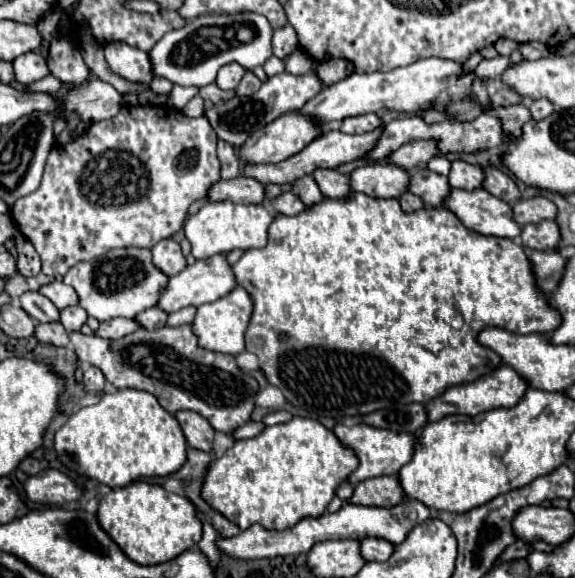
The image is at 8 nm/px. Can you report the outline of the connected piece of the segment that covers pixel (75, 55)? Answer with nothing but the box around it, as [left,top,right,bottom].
[47,35,89,85]

